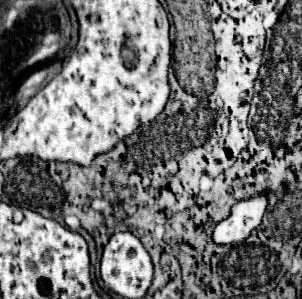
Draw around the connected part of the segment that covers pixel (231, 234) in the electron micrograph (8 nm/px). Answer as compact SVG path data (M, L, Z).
M256 195L248 201L240 201L232 207L232 213L228 219L220 221L214 229L212 239L216 243L240 243L244 241L254 227L260 225L260 219L264 215L264 209L268 205L266 195Z

